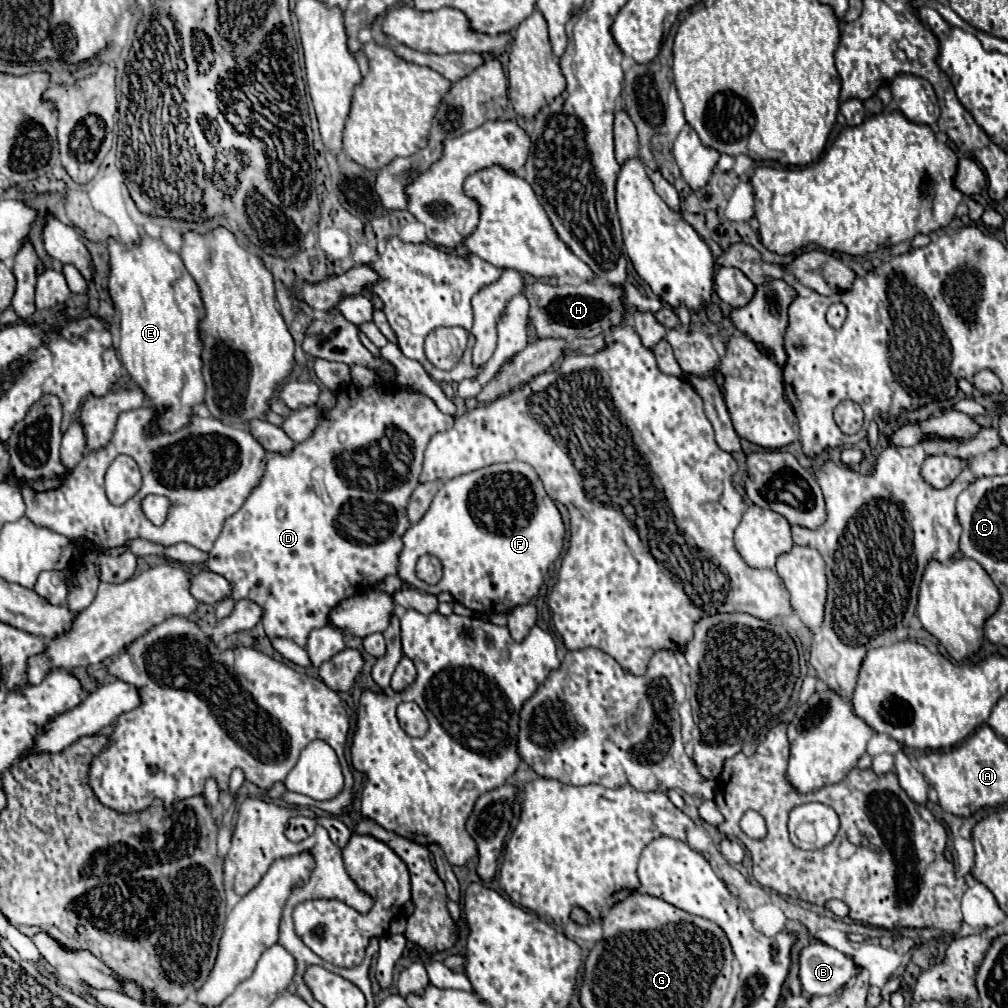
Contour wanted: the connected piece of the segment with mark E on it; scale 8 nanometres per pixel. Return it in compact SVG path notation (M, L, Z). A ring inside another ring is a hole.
M140 234L132 244L124 244L118 238L108 238L110 252L110 296L114 308L120 312L120 354L122 364L134 382L146 392L148 400L156 408L168 408L160 416L160 428L174 432L184 424L190 424L192 406L204 400L204 380L202 380L202 344L198 338L198 322L204 316L204 306L200 298L198 284L192 280L190 272L184 268L180 254L172 252L162 238L152 238L150 234Z

